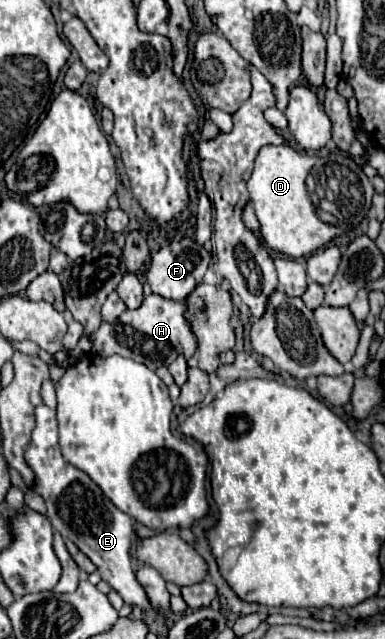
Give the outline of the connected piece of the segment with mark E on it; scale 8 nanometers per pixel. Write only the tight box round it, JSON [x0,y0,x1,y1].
[26,404,152,612]

